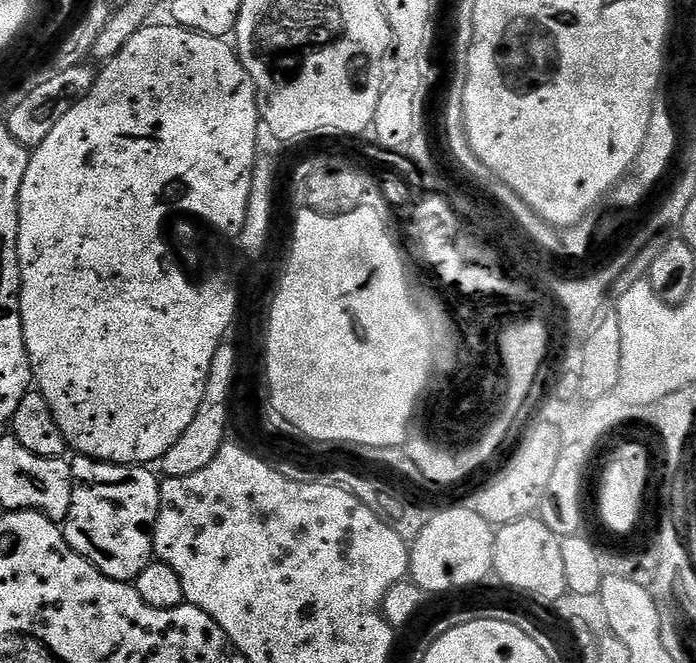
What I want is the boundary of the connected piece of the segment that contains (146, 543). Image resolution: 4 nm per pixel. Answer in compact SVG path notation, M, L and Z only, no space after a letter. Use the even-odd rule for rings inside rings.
M77 455L75 459L71 461L72 501L68 519L62 524L66 542L111 580L135 581L154 556L152 527L156 524L160 509L161 477L148 466L107 464L104 460L91 460L89 456L82 455Z

